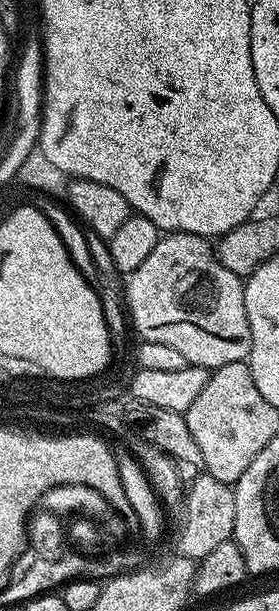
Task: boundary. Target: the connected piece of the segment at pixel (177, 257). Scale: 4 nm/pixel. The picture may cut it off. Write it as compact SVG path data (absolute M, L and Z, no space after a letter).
M170 232L159 237L151 255L125 282L124 306L141 341L168 344L191 366L217 368L249 359L243 279L220 264L215 247L202 235Z

